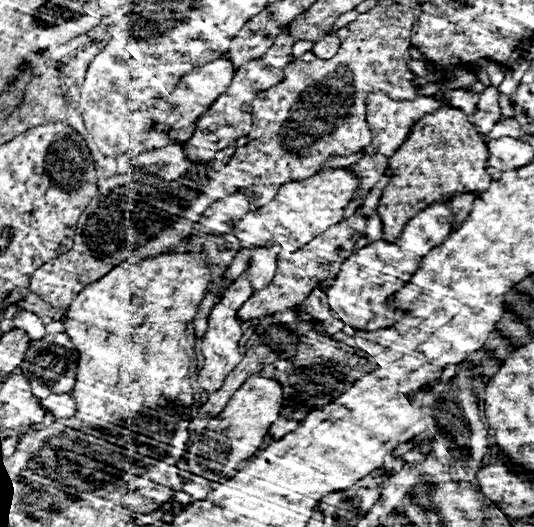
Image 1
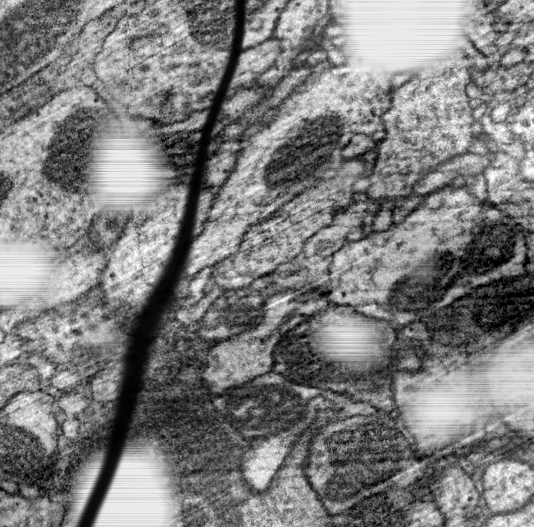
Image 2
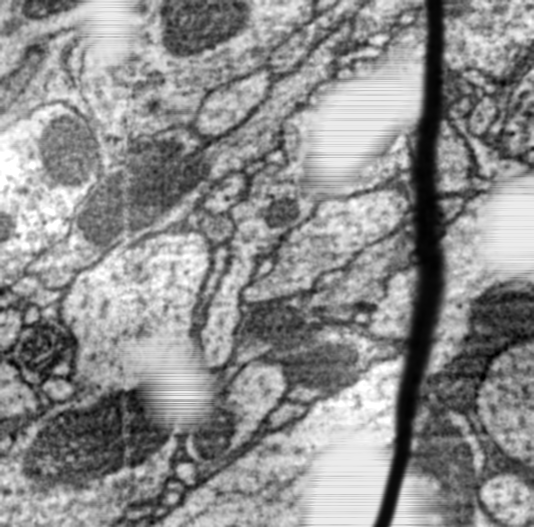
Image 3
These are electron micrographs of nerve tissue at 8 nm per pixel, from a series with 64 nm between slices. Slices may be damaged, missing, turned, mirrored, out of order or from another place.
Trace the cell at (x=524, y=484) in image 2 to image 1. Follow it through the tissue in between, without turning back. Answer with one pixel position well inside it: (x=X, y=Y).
(x=516, y=499)

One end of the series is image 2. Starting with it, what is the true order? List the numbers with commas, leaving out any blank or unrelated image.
2, 3, 1

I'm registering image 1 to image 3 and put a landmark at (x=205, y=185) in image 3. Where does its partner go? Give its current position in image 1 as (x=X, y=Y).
(x=209, y=198)

